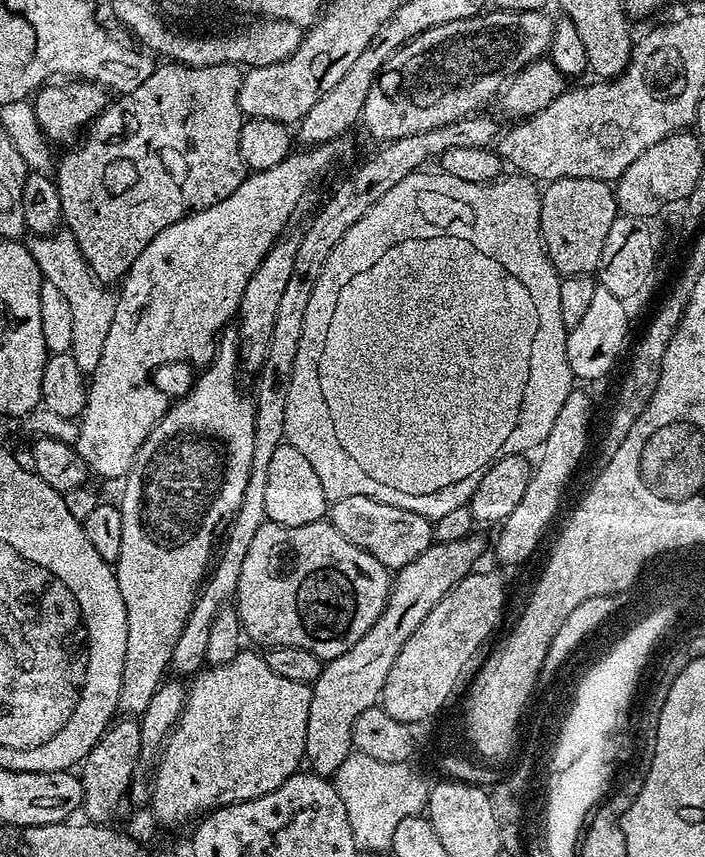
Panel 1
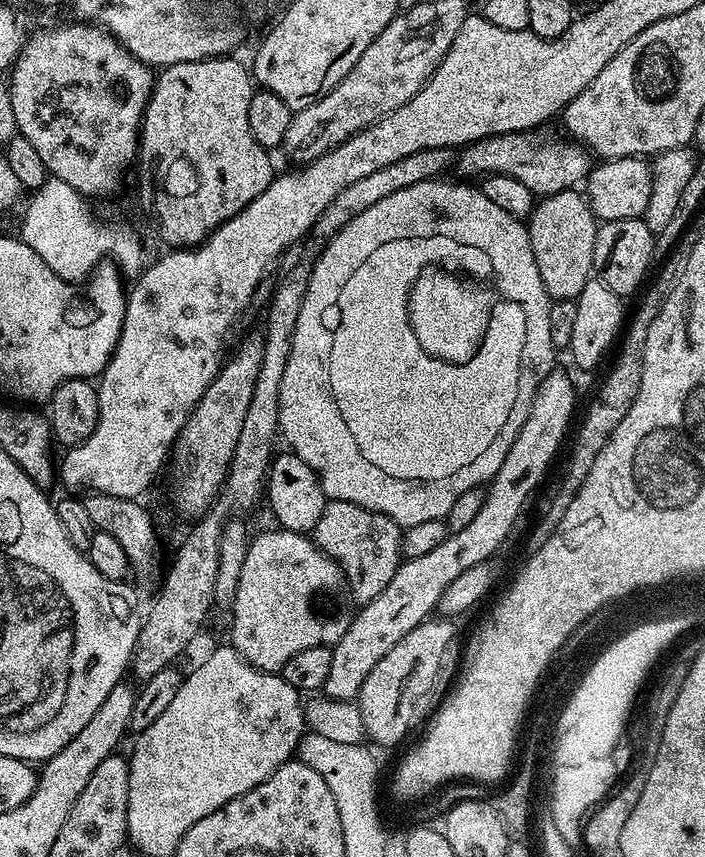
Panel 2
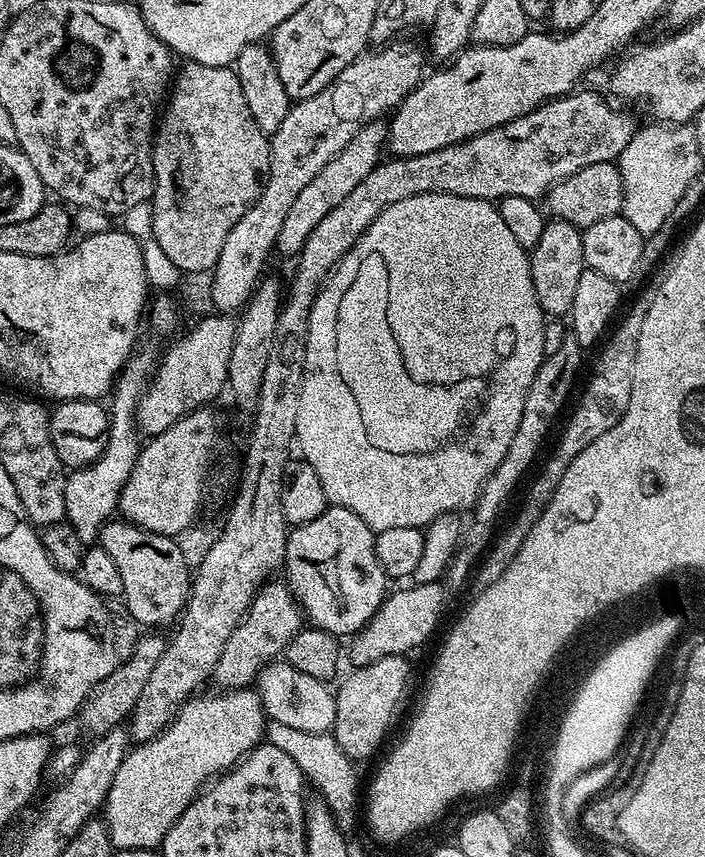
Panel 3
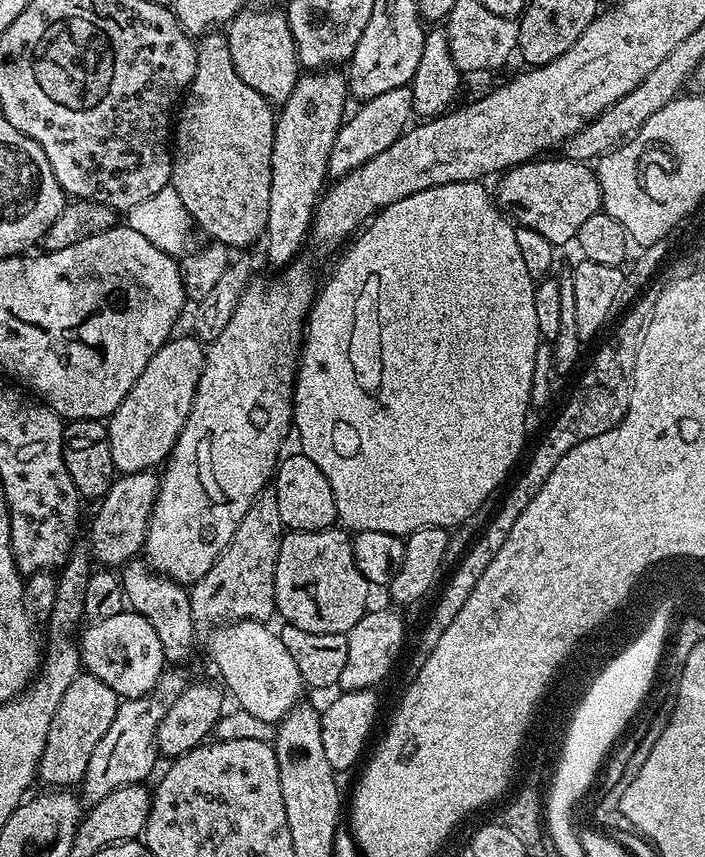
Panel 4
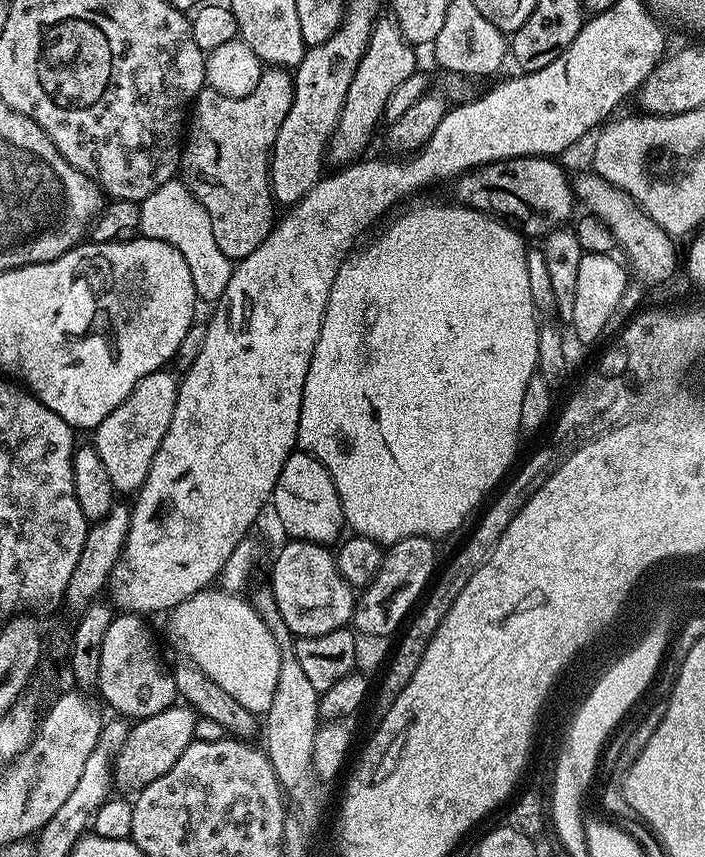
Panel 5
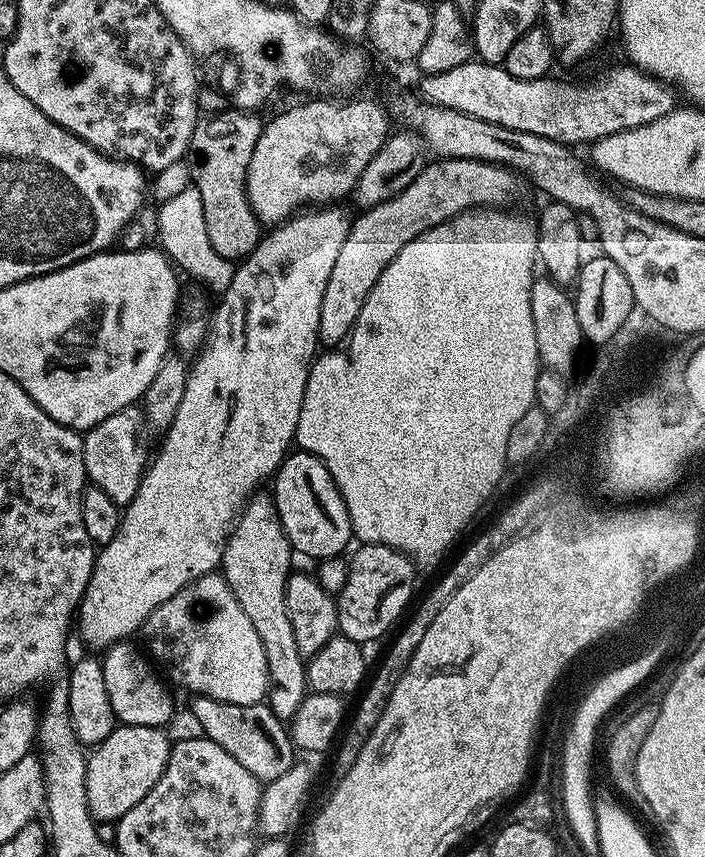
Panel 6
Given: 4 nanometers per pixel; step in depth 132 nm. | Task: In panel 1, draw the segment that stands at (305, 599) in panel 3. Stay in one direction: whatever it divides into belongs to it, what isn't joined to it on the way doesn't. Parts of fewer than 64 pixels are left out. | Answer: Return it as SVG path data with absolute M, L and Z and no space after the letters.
M362 494L331 501L330 523L334 526L334 530L338 530L338 534L342 534L342 538L366 550L366 554L382 562L382 566L386 566L389 570L405 568L410 562L414 562L414 558L418 558L418 554L425 552L434 543L433 521L427 520L422 514L414 514L398 506L383 504Z

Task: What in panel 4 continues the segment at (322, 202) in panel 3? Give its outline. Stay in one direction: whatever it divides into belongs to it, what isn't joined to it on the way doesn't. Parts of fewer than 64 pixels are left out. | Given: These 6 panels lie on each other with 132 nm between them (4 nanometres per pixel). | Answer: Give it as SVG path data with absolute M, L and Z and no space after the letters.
M395 88L386 90L386 94L378 94L372 100L367 100L359 105L360 109L356 113L349 115L344 123L340 125L338 134L334 138L334 146L330 150L330 162L328 163L329 177L339 178L358 170L374 154L382 154L409 127L408 116L413 115L412 111L412 89Z

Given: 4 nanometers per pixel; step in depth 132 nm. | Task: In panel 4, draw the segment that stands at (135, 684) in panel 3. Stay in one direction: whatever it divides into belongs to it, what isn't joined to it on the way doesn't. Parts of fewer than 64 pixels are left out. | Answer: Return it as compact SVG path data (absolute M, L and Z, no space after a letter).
M78 674L74 682L70 682L66 694L62 694L58 714L54 714L54 722L50 722L50 734L46 734L46 746L38 769L39 779L44 779L48 786L79 785L86 774L86 766L90 766L94 746L98 746L102 734L110 730L110 722L114 722L114 714L121 702L121 697L110 690L106 682L91 674Z

